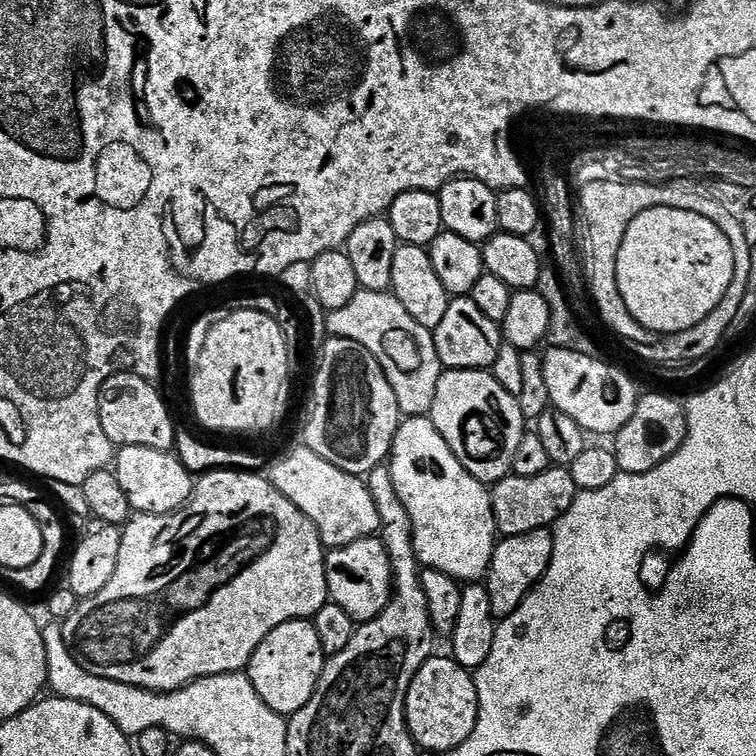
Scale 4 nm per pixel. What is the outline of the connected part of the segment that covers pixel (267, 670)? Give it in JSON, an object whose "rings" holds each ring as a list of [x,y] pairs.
{"rings":[[[291,620],[266,634],[266,638],[254,650],[246,675],[254,686],[258,698],[270,706],[280,716],[290,718],[314,694],[324,669],[326,657],[322,642],[318,642],[318,630],[314,630],[311,620]]]}

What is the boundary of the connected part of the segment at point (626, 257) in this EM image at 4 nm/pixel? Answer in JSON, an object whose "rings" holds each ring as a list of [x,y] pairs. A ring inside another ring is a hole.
{"rings":[[[655,208],[630,222],[618,250],[618,290],[626,310],[652,334],[671,334],[701,322],[723,298],[734,277],[730,238],[702,214]]]}

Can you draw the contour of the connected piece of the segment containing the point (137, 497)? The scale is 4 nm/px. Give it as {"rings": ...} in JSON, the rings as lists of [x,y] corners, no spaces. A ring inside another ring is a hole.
{"rings":[[[126,446],[114,456],[114,471],[126,498],[130,498],[133,513],[145,516],[171,516],[179,512],[194,491],[194,476],[182,466],[182,462],[172,452],[150,450],[150,446]]]}

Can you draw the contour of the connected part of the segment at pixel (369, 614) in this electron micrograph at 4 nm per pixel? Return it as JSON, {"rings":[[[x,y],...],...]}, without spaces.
{"rings":[[[369,538],[350,542],[345,548],[333,548],[324,557],[326,582],[331,603],[342,606],[358,622],[373,620],[388,605],[394,591],[392,563],[383,540]]]}

